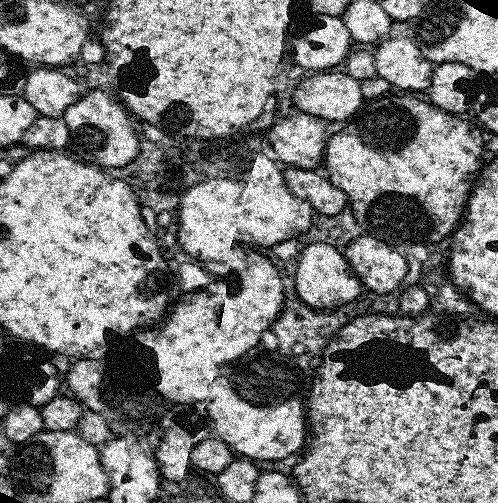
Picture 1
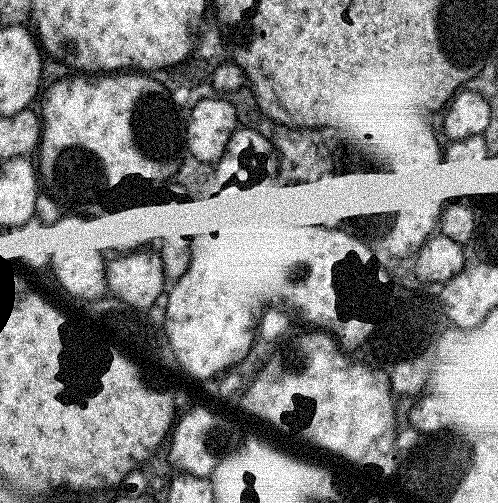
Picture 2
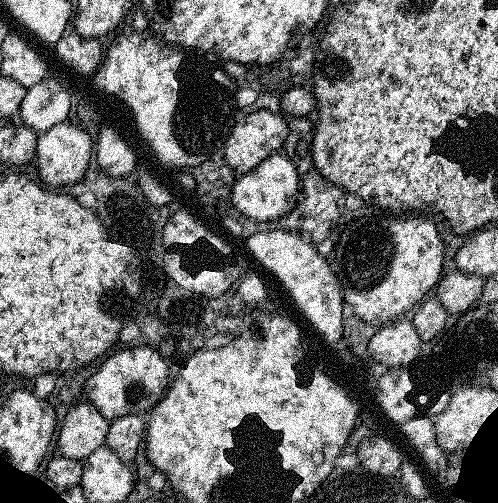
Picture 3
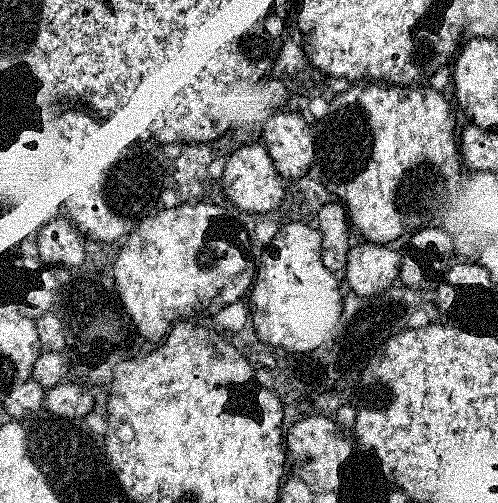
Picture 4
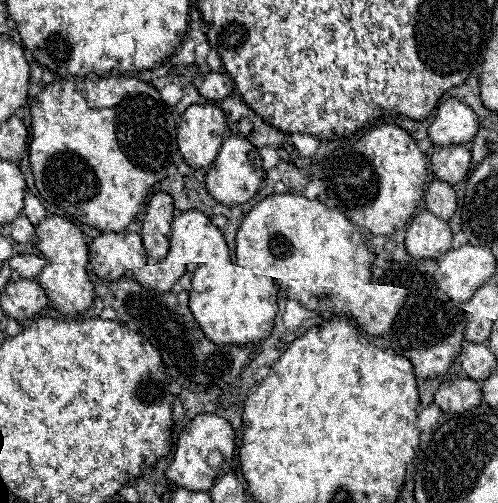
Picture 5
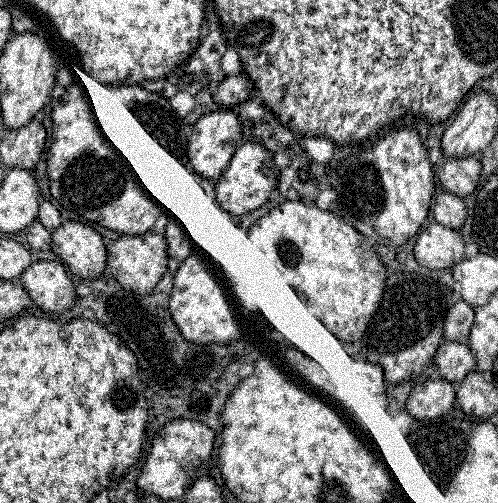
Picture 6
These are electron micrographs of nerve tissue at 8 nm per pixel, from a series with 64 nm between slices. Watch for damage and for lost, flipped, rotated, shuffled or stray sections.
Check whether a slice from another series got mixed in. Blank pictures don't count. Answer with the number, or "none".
none

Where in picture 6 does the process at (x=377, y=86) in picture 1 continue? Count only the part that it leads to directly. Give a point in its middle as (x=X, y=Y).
(x=49, y=216)

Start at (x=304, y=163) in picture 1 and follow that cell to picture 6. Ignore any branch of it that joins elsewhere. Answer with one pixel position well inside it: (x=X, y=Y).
(x=137, y=263)

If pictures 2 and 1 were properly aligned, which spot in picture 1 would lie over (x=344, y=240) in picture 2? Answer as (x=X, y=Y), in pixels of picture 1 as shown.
(x=244, y=341)

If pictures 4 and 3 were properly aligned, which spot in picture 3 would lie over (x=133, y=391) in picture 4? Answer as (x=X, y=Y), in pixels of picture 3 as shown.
(x=331, y=414)

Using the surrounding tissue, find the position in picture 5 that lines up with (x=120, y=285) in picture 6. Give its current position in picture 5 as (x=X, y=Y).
(x=139, y=287)

